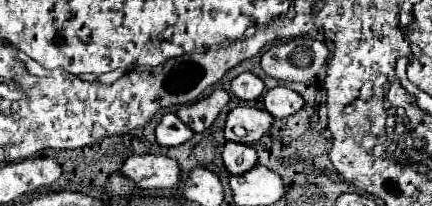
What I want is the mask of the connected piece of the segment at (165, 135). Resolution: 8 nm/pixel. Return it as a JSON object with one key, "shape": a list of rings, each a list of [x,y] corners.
{"shape":[[[164,114],[156,128],[156,142],[160,146],[180,146],[188,142],[194,136],[194,132],[176,116],[176,114]]]}

